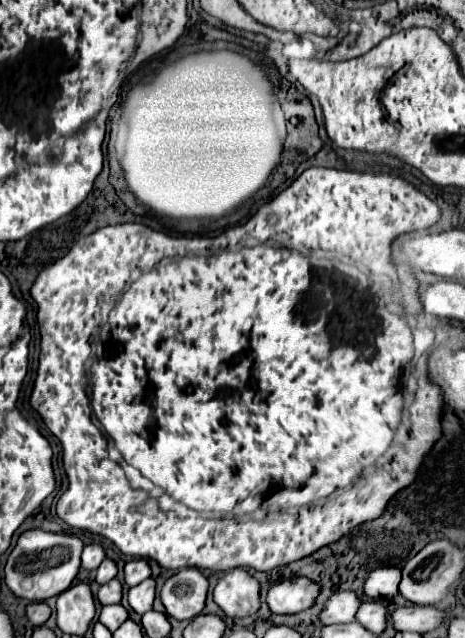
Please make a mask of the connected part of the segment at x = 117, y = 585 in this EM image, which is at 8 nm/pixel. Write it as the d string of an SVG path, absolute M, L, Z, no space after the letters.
M117 578L107 582L107 584L103 584L99 588L99 594L97 594L101 604L119 604L121 596L123 596L123 586L121 586L121 582Z

